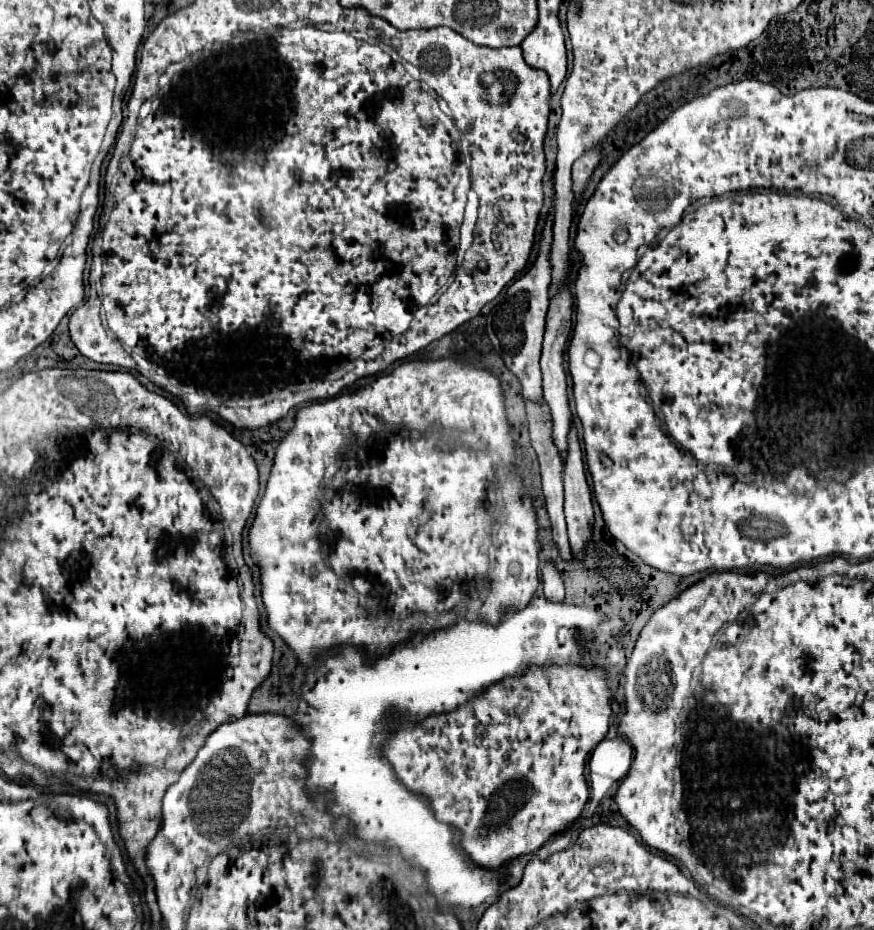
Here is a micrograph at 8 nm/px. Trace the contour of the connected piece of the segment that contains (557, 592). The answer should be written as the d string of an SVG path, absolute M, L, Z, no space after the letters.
M546 562L542 566L542 586L548 600L556 600L556 602L564 600L564 582L554 562Z

